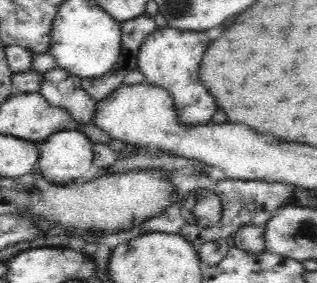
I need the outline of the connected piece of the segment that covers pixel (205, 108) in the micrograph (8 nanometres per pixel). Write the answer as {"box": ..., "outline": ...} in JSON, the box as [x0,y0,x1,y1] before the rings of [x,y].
{"box":[136,26,216,128],"outline":[[[166,26],[144,38],[138,50],[136,69],[142,72],[143,82],[166,89],[170,93],[174,101],[172,105],[174,105],[176,117],[185,128],[208,126],[212,114],[216,112],[214,98],[198,82],[198,64],[208,44],[210,44],[210,38],[202,32],[180,32]]]}

